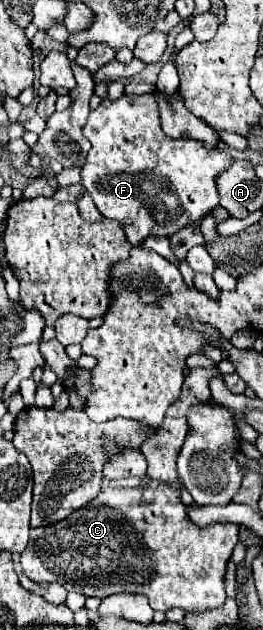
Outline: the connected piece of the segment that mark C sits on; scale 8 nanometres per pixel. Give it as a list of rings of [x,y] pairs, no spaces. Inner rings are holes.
[[[152,480],[146,488],[112,488],[102,486],[102,492],[94,502],[86,504],[78,512],[72,512],[66,520],[30,530],[30,544],[22,552],[24,574],[36,584],[58,582],[68,592],[84,596],[106,598],[118,592],[144,594],[150,600],[152,610],[166,612],[170,608],[184,608],[186,612],[204,612],[226,602],[224,574],[226,564],[238,544],[238,524],[210,524],[200,528],[186,516],[186,506],[180,502],[178,488],[182,484],[164,484]]]

